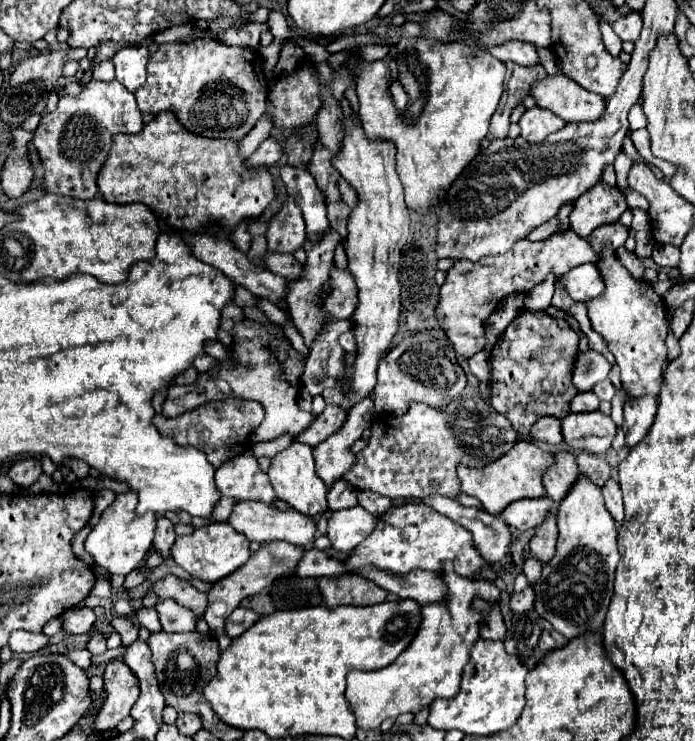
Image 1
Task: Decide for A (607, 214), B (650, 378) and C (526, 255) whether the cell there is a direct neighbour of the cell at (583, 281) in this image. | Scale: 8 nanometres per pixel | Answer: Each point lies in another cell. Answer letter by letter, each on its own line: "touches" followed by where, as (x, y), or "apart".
A: apart
B: touches (603, 284)
C: touches (575, 267)

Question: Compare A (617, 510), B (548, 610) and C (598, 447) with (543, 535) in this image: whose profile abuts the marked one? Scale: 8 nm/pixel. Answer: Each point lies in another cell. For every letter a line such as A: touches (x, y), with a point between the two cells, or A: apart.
A: apart
B: touches (556, 537)
C: apart

